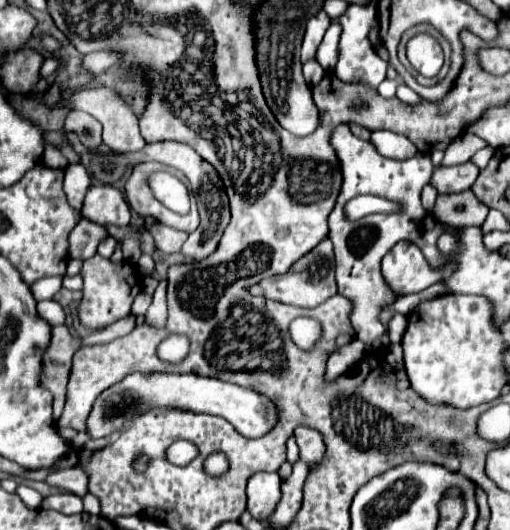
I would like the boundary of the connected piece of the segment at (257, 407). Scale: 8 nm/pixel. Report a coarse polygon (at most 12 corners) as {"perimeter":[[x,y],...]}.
{"perimeter":[[131,373],[89,415],[93,439],[151,407],[227,419],[263,437],[279,409],[265,395],[201,375]]}

